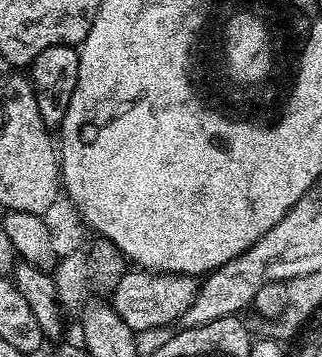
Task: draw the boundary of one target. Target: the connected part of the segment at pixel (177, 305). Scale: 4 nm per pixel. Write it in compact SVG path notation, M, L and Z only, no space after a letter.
M143 269L128 270L110 296L115 312L133 332L143 334L151 328L172 324L181 319L184 311L194 302L198 291L195 276L175 276L172 272L149 272Z

